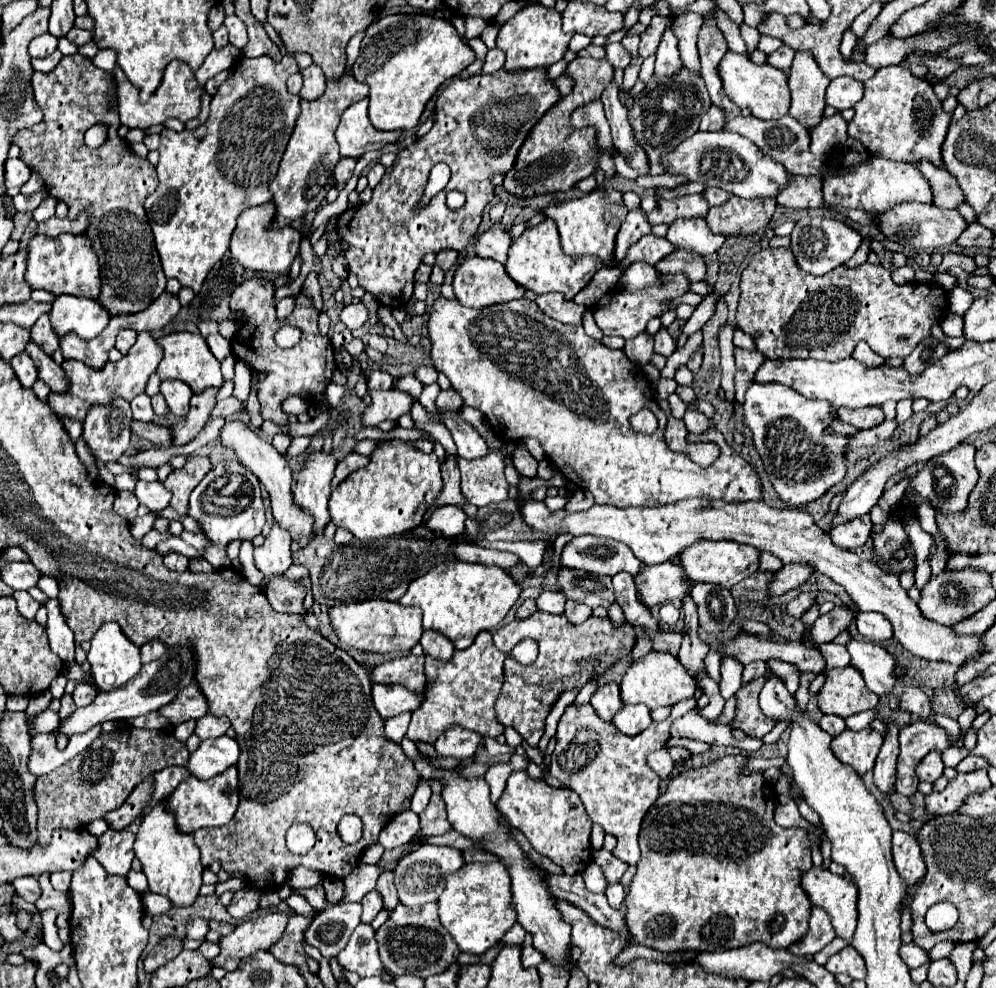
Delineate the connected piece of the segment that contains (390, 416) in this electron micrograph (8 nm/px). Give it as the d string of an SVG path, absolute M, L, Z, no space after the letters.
M398 388L372 390L370 396L372 396L372 402L362 416L364 426L378 426L384 420L398 420L400 416L408 414L416 402L414 396Z

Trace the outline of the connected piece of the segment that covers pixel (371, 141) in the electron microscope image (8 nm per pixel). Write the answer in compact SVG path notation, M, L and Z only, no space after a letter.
M368 98L348 106L340 116L340 126L336 130L336 140L340 144L340 156L360 158L364 152L380 150L386 144L396 142L400 130L382 132L370 124L368 118Z

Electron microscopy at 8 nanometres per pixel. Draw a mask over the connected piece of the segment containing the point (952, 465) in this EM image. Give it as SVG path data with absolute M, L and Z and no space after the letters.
M962 442L956 448L952 448L950 452L928 460L924 464L924 468L916 474L916 478L910 482L906 494L916 494L914 504L922 502L922 500L928 500L944 512L964 510L966 502L968 502L968 494L972 492L972 488L976 484L976 478L978 478L976 466L974 466L974 454L976 454L976 448L972 444Z

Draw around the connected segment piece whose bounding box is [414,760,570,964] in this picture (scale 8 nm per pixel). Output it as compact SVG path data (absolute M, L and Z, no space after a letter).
M416 760L414 766L416 766L418 774L424 780L434 778L434 780L444 782L442 798L446 802L448 820L450 820L452 828L456 832L460 832L462 836L466 836L466 838L482 840L484 850L488 850L492 854L498 854L502 858L502 862L506 864L506 868L510 872L510 878L512 878L512 894L514 894L514 908L518 912L518 922L524 926L526 932L532 932L534 946L548 960L560 964L564 960L566 948L570 944L570 924L564 924L560 912L556 912L554 898L548 892L542 878L538 876L538 866L530 858L526 858L522 848L498 824L498 812L496 812L496 806L490 802L490 788L488 788L486 780L484 778L462 778L454 770L436 770L424 760Z

